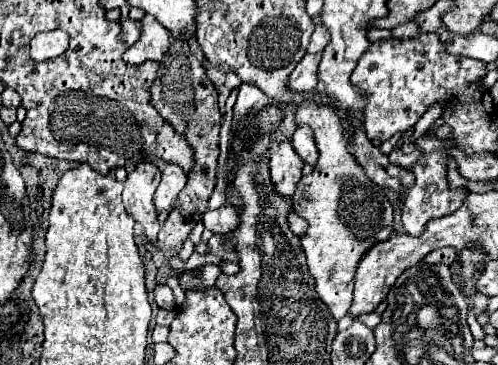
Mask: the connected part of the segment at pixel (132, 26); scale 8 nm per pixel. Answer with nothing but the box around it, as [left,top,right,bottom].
[119,19,139,47]

